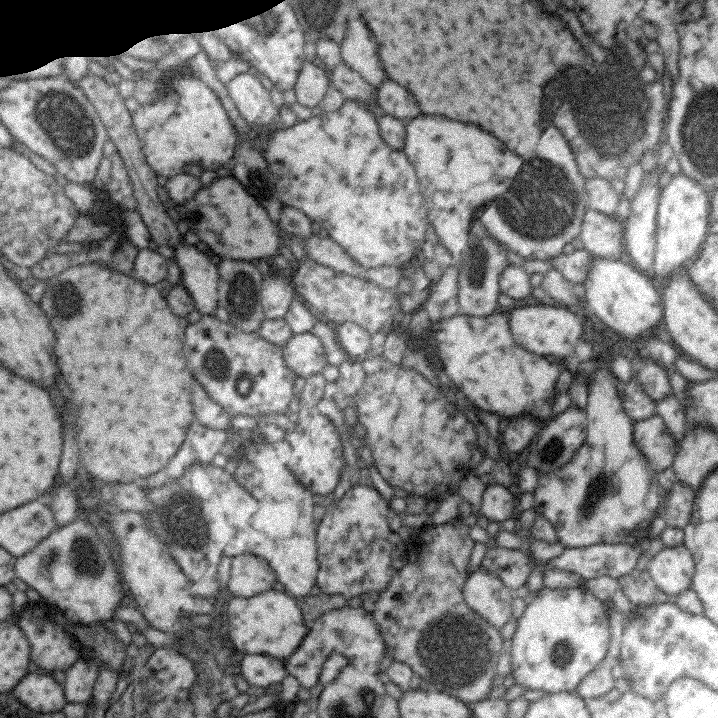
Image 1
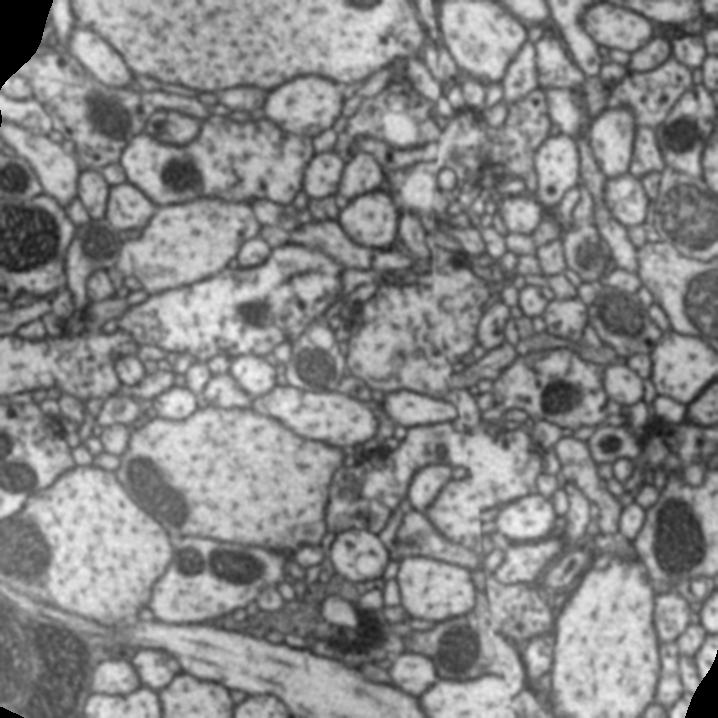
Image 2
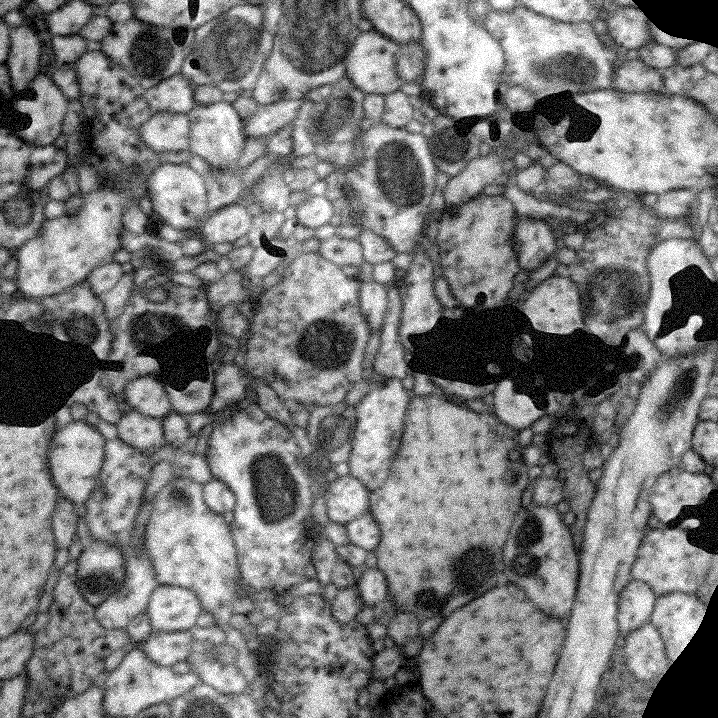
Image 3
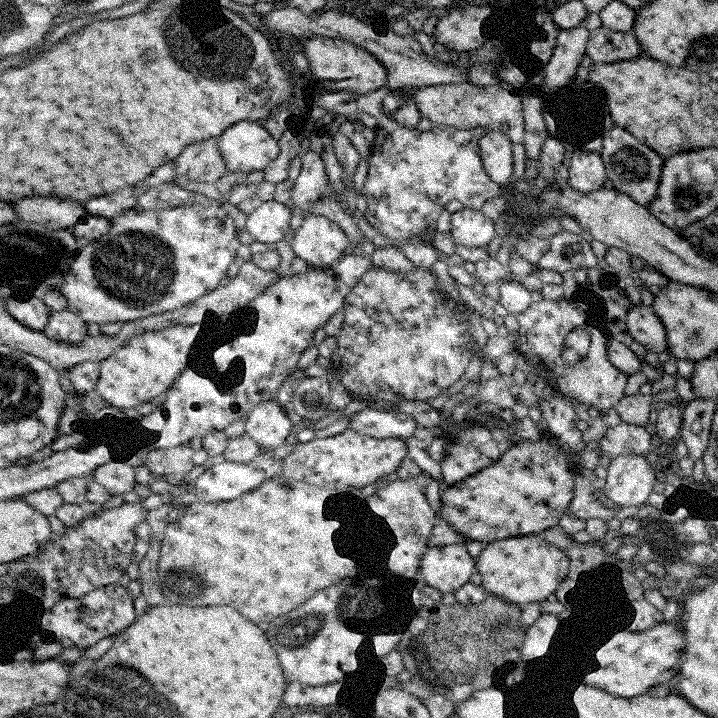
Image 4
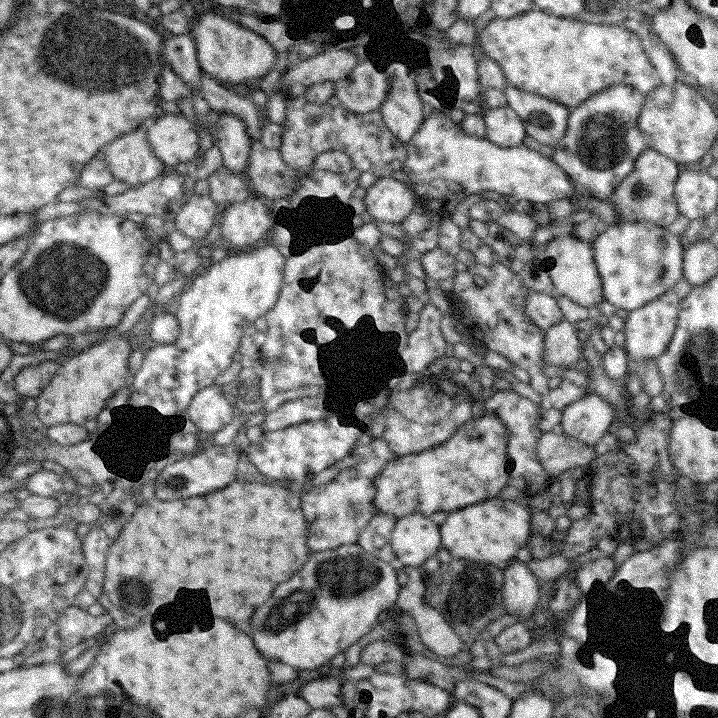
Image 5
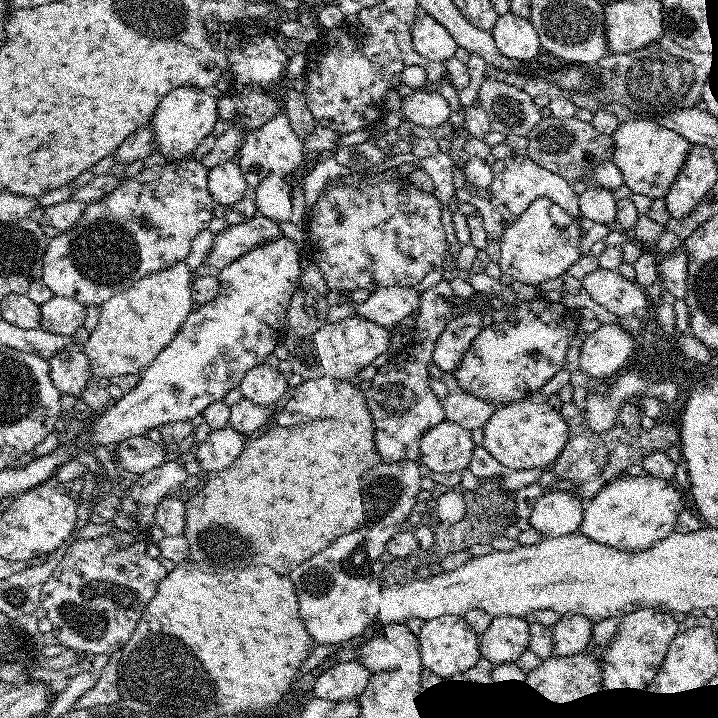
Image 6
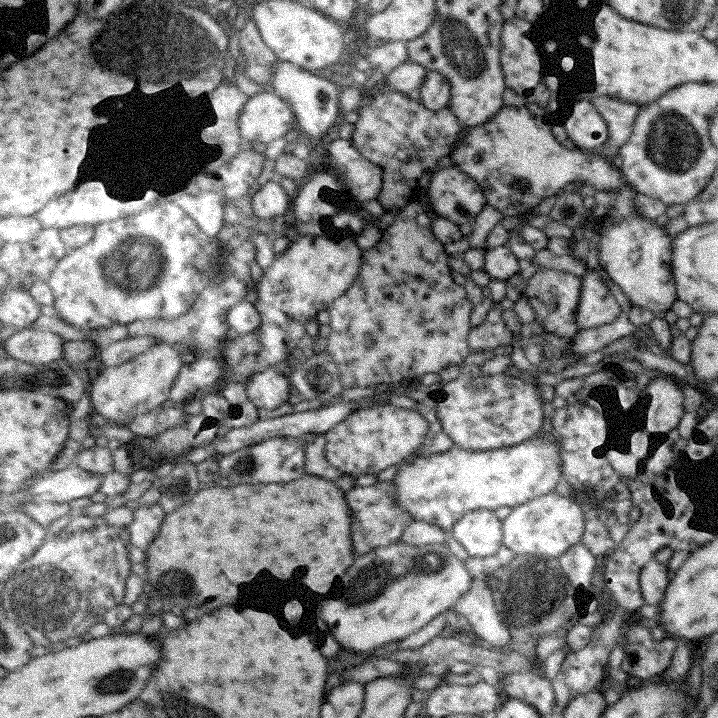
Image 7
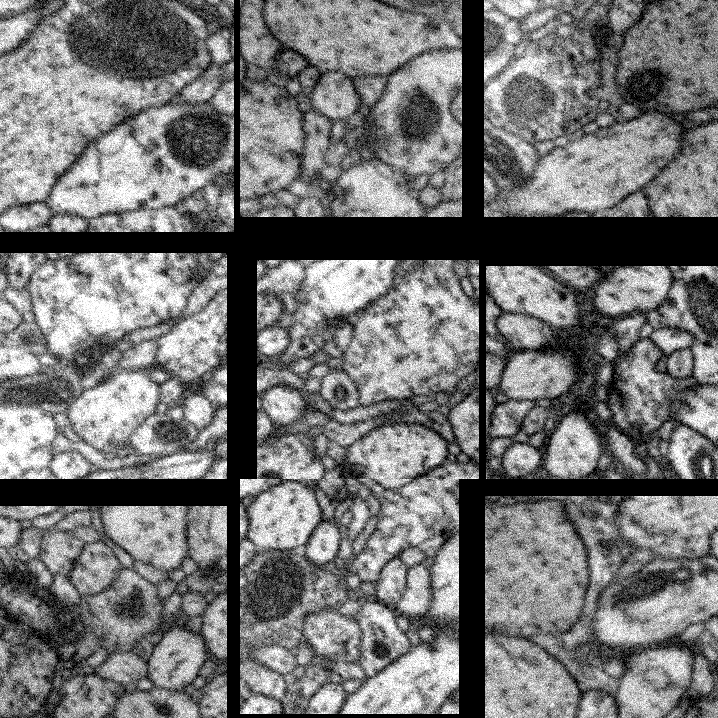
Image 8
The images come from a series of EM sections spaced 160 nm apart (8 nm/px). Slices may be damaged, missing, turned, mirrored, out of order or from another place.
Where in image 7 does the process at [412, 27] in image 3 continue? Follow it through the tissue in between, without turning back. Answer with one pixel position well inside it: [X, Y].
[717, 340]

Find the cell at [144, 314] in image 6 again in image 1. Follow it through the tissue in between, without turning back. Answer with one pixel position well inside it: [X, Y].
[234, 227]

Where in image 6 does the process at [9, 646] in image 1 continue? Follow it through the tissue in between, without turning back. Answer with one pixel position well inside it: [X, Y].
[448, 647]

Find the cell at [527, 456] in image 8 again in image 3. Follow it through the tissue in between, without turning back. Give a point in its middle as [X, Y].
[145, 432]

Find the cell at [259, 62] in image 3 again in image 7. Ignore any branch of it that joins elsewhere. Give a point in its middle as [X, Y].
[619, 115]

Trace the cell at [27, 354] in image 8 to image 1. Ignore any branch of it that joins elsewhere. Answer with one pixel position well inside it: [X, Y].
[254, 106]

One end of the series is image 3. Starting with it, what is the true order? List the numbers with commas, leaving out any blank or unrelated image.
3, 2, 6, 4, 5, 7, 8, 1

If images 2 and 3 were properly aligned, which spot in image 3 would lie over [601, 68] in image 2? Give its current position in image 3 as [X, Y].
[79, 139]

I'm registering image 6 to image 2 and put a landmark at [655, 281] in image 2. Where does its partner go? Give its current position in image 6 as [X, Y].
[575, 97]

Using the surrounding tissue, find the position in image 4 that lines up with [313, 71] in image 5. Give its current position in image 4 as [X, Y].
[410, 87]

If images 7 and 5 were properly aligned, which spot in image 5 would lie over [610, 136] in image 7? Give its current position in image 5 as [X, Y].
[538, 134]

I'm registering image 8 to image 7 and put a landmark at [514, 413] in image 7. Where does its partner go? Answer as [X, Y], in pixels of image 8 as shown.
[22, 679]

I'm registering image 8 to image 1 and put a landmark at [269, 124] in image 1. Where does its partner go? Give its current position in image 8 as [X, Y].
[22, 361]

